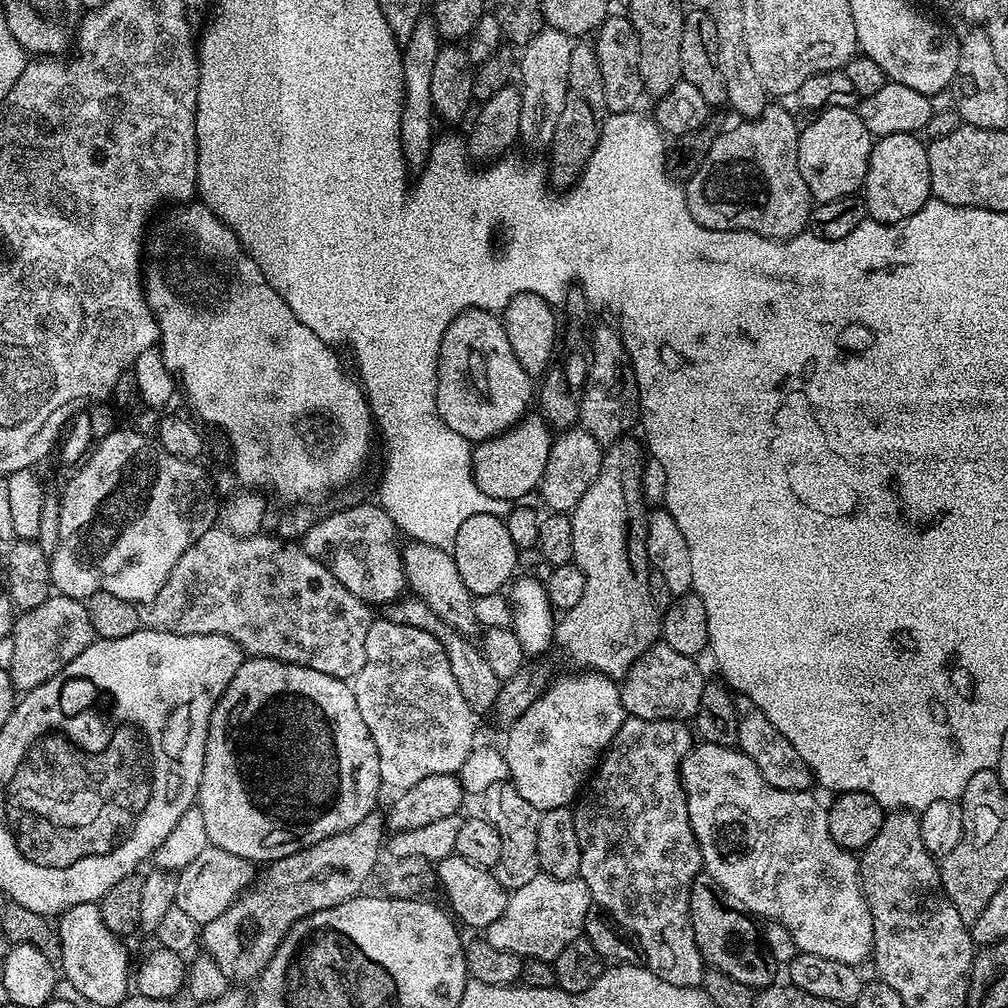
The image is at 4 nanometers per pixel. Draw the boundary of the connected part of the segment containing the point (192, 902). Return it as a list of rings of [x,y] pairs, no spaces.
[[[207,847],[189,865],[180,869],[176,876],[175,907],[186,910],[190,918],[201,926],[214,922],[218,914],[222,914],[243,893],[252,887],[258,876],[258,868],[253,861],[238,858],[238,854],[230,854],[221,848]]]

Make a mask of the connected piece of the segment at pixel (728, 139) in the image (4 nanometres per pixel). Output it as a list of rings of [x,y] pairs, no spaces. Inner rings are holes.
[[[769,103],[762,115],[755,118],[745,119],[743,122],[736,122],[729,132],[721,131],[716,137],[716,141],[710,146],[710,150],[706,154],[706,162],[702,162],[702,166],[693,176],[686,181],[684,188],[684,197],[688,203],[688,209],[693,218],[702,226],[706,226],[710,230],[726,230],[727,232],[753,232],[759,236],[764,236],[768,240],[791,240],[794,236],[799,236],[808,227],[808,215],[812,213],[814,201],[810,190],[806,186],[806,178],[802,178],[802,170],[798,170],[798,142],[800,141],[801,125],[796,124],[796,120],[784,108],[779,108],[779,103]]]

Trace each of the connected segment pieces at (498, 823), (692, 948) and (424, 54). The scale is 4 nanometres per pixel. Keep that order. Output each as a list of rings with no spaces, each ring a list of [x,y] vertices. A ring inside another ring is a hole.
[[[508,780],[494,782],[490,790],[482,793],[482,800],[483,815],[502,838],[502,858],[496,863],[495,876],[509,893],[517,892],[522,886],[526,886],[526,882],[534,882],[534,878],[541,875],[538,862],[538,826],[542,814],[534,806],[530,806],[530,802],[526,802],[526,798],[522,798],[522,794],[518,794],[518,790]]]
[[[628,716],[622,722],[618,732],[614,734],[612,743],[595,769],[586,791],[575,801],[572,814],[574,830],[578,830],[578,846],[580,847],[578,876],[579,879],[586,882],[588,893],[592,896],[593,901],[610,914],[614,914],[614,918],[618,918],[618,922],[622,922],[622,926],[626,926],[626,930],[635,934],[640,945],[644,948],[646,966],[651,972],[658,974],[658,978],[662,978],[662,982],[670,982],[670,986],[682,986],[683,988],[701,987],[706,971],[704,955],[700,953],[696,945],[694,926],[690,918],[690,890],[697,876],[701,875],[704,859],[690,822],[688,796],[684,792],[684,783],[680,781],[680,763],[684,761],[684,757],[692,751],[693,747],[693,729],[683,720],[647,720],[637,716]]]
[[[433,17],[420,18],[414,31],[410,34],[401,53],[403,62],[403,110],[402,122],[399,124],[400,148],[403,151],[405,165],[415,170],[423,169],[427,164],[432,145],[436,140],[434,134],[434,106],[430,98],[431,75],[433,74],[435,59],[440,53],[442,39],[438,34],[438,27]]]

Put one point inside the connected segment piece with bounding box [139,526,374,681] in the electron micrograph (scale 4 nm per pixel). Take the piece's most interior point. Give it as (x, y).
(273, 600)

